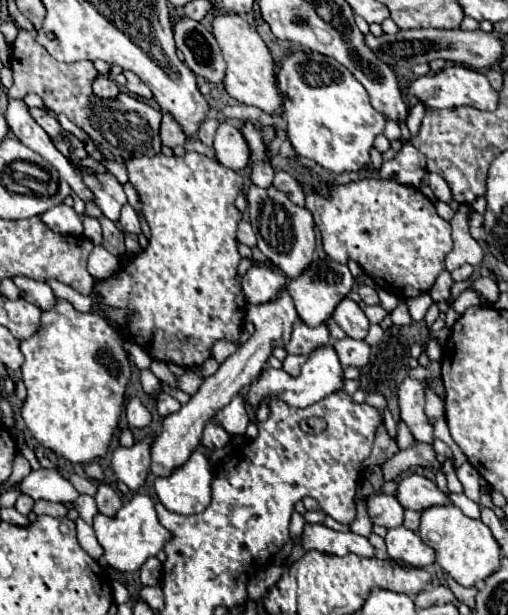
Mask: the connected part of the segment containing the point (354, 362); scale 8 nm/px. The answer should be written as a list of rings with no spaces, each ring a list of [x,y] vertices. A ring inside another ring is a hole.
[[[342,338],[334,342],[334,348],[338,350],[338,356],[342,358],[344,366],[366,366],[370,358],[370,346],[364,340],[354,340],[354,338]]]

